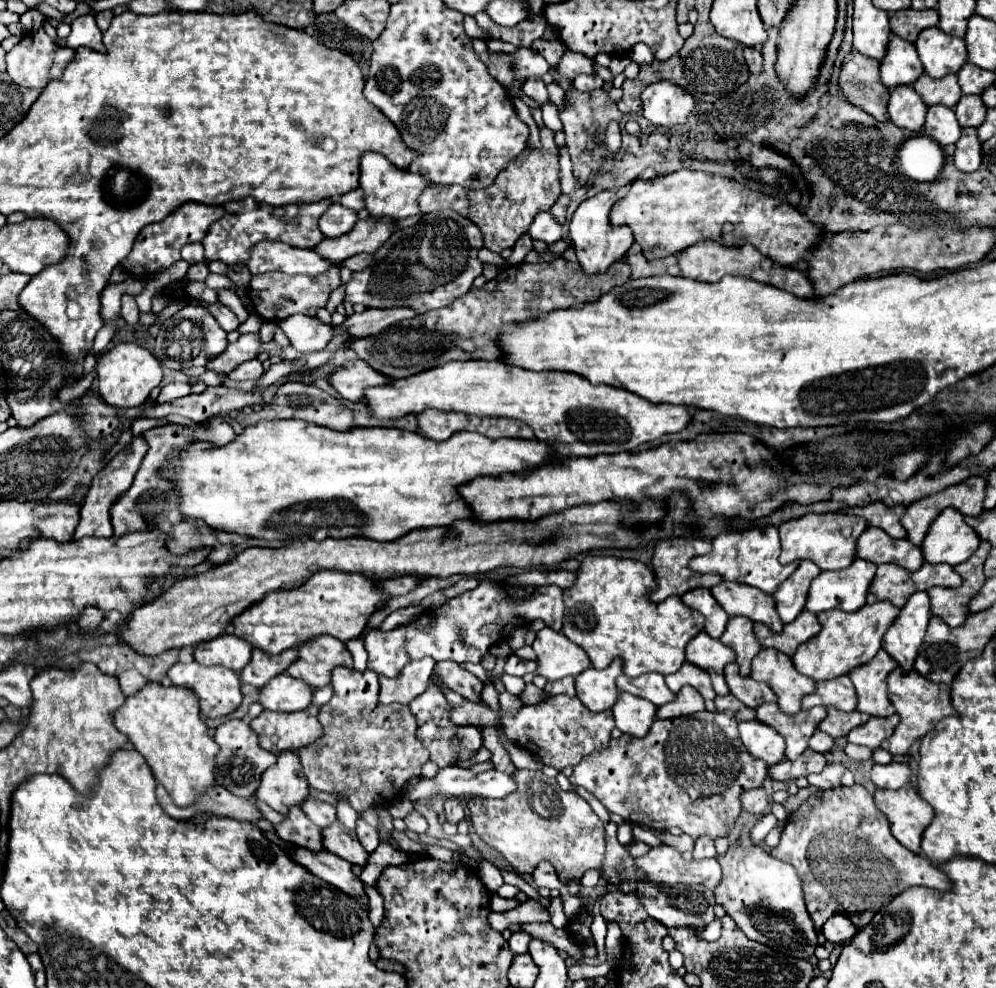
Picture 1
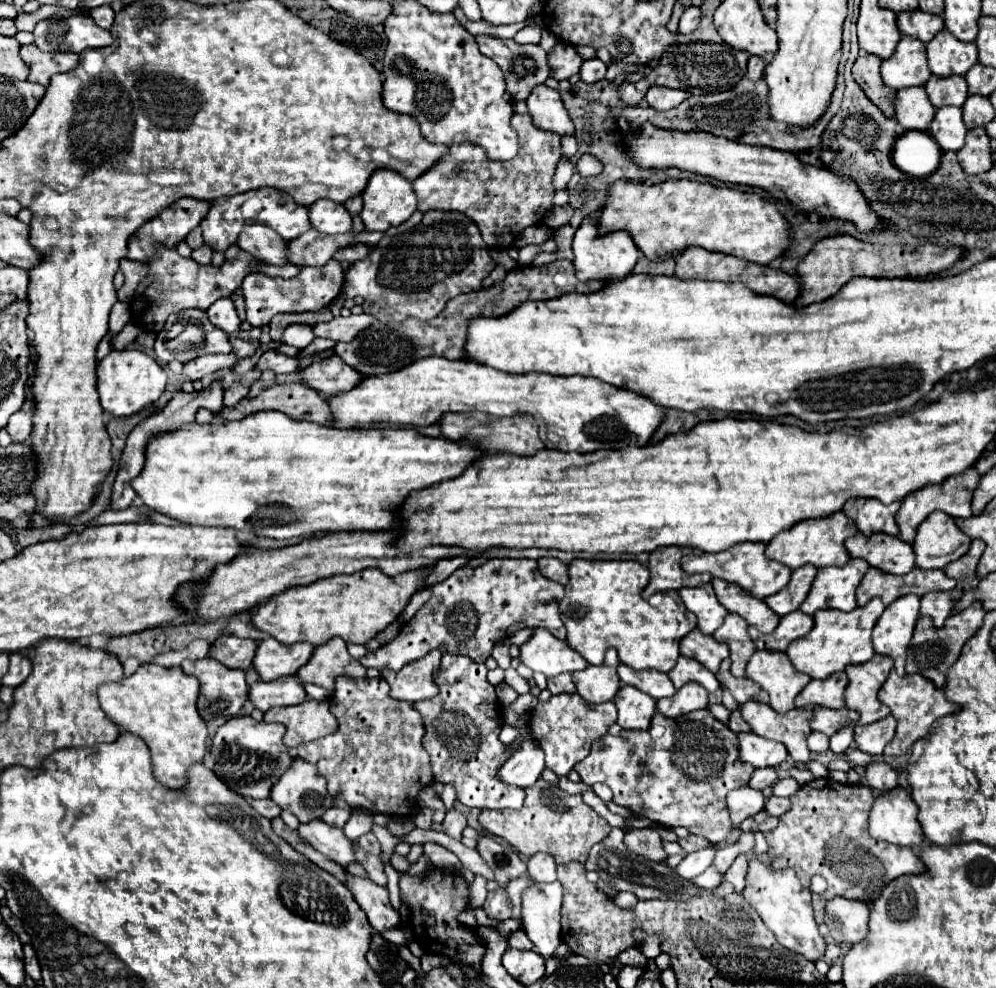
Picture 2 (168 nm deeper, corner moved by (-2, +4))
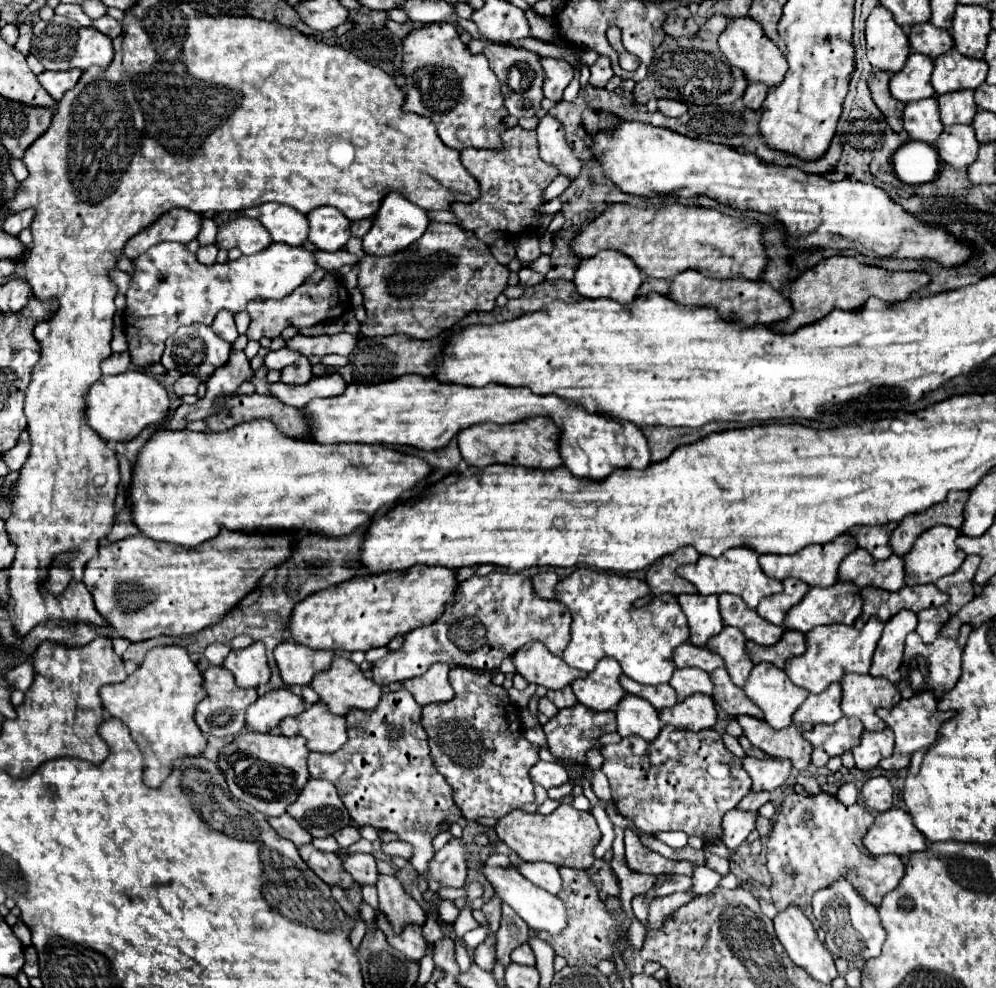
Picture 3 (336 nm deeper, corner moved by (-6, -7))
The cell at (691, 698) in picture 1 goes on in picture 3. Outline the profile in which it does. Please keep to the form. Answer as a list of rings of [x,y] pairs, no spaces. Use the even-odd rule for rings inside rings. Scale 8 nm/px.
[[[693,694],[683,702],[677,702],[675,708],[665,708],[659,712],[663,724],[673,728],[683,728],[691,732],[699,732],[703,728],[713,728],[717,722],[715,702],[707,694]]]

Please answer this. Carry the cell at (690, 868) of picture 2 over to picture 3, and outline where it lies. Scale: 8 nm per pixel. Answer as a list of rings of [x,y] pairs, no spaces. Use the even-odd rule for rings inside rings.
[[[675,874],[675,876],[669,876],[669,878],[665,880],[665,884],[655,890],[655,896],[667,896],[667,894],[673,894],[673,892],[689,890],[691,884],[693,884],[693,878],[691,878],[691,876]]]

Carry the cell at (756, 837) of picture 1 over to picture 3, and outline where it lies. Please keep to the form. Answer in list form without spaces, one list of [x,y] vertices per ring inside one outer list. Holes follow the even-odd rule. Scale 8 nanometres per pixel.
[[[699,864],[693,866],[693,888],[691,890],[695,892],[695,896],[713,892],[715,886],[719,886],[719,882],[721,882],[721,874],[717,874],[715,870],[707,866],[699,866]]]

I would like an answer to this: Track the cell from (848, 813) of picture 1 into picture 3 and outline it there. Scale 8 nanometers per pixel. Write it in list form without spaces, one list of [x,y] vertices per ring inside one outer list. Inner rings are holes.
[[[791,792],[783,804],[781,812],[773,818],[773,830],[765,842],[767,846],[767,868],[771,874],[771,894],[777,910],[787,908],[795,902],[803,908],[815,928],[821,924],[811,914],[811,896],[819,888],[827,888],[839,880],[839,876],[851,880],[853,888],[873,906],[879,906],[883,896],[899,886],[905,876],[903,862],[899,856],[871,856],[863,848],[861,838],[867,834],[875,816],[863,804],[845,806],[835,796],[821,792],[817,796],[801,796]],[[809,812],[811,820],[803,820],[803,814]],[[785,866],[793,868],[793,874],[785,872]]]

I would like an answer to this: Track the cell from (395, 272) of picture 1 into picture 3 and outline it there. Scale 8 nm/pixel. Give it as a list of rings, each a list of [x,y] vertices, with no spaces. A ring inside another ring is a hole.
[[[431,222],[427,232],[419,242],[411,244],[407,252],[395,252],[395,256],[365,256],[359,260],[359,290],[365,300],[367,318],[361,324],[363,336],[391,336],[391,334],[407,334],[411,338],[429,340],[439,336],[443,330],[457,324],[467,312],[477,310],[493,310],[495,298],[503,292],[509,280],[509,268],[499,264],[489,248],[477,240],[473,232],[463,230],[457,224],[441,224]]]

